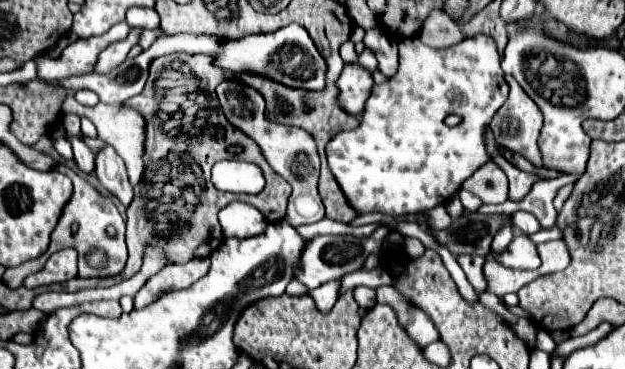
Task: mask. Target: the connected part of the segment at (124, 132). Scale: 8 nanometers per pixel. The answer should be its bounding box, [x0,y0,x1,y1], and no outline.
[63,95,145,185]

